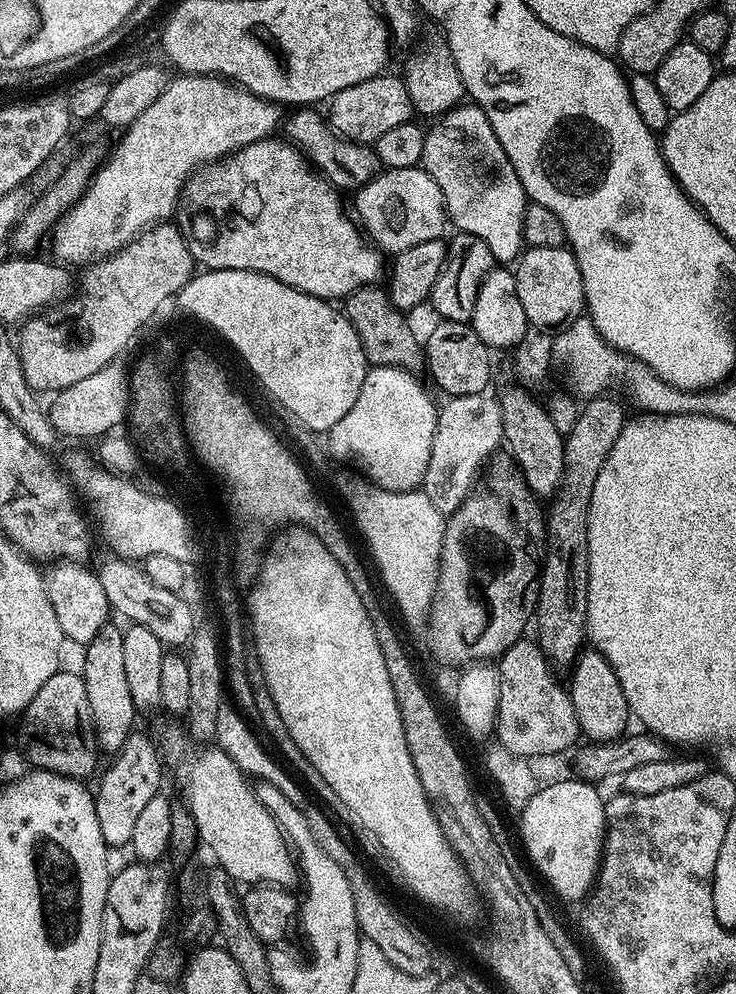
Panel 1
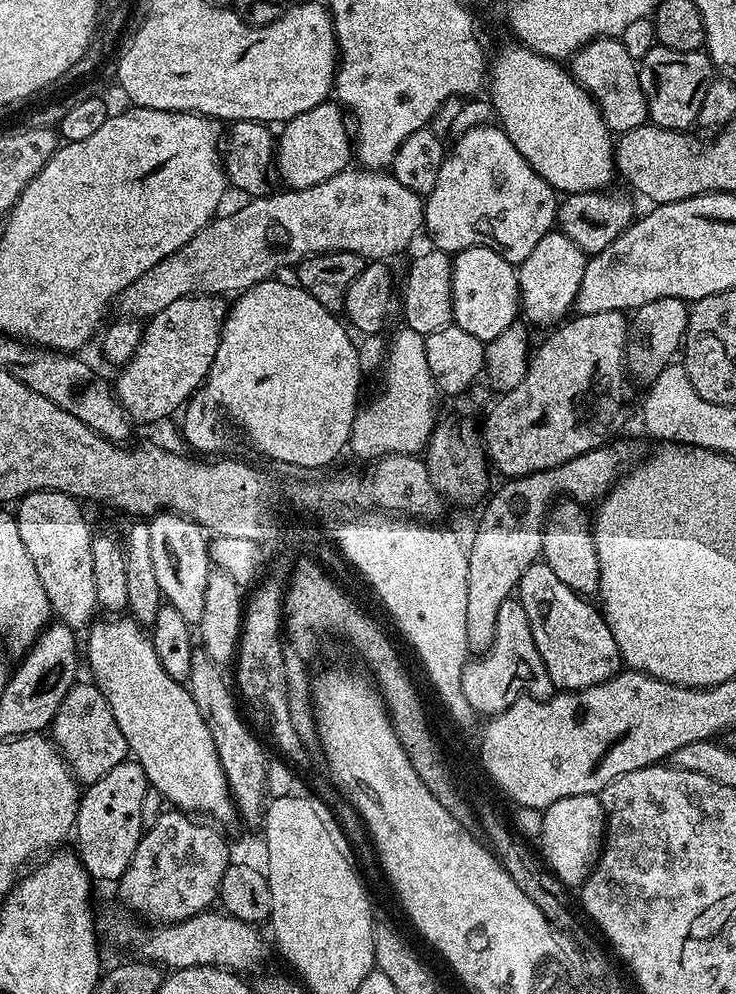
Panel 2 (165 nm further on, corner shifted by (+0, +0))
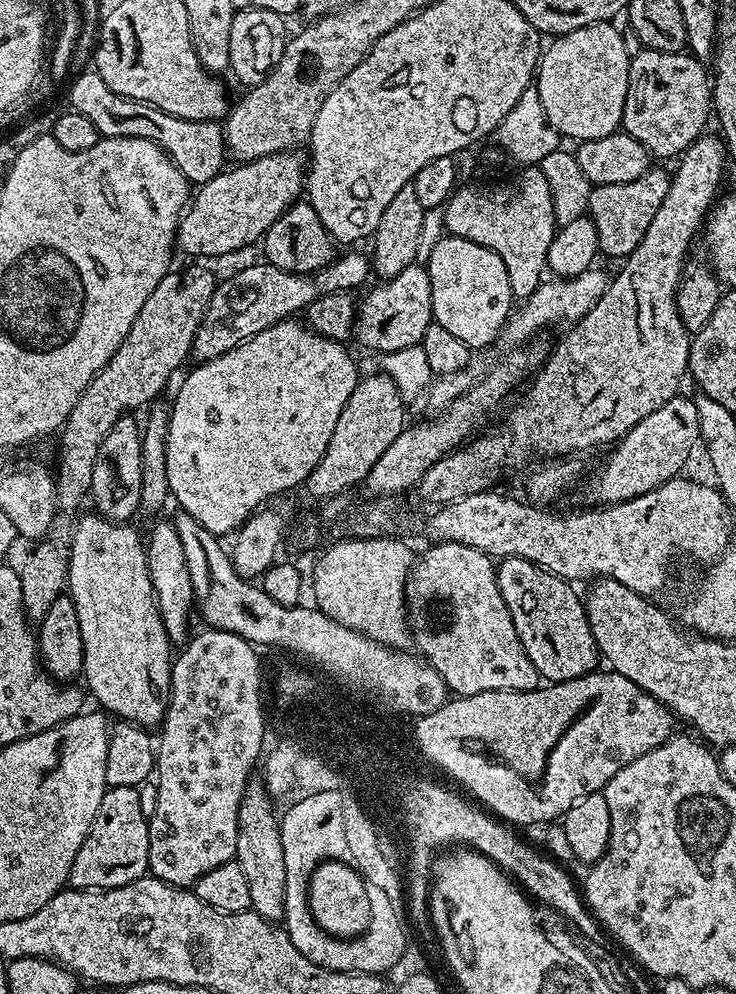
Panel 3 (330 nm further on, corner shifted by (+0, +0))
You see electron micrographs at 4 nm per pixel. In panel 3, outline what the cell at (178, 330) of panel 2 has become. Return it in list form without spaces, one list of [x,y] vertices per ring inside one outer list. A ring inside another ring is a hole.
[[[348,250],[337,255],[335,260],[322,270],[311,274],[278,270],[278,266],[267,262],[249,262],[244,269],[230,278],[221,279],[211,295],[208,312],[205,314],[192,343],[193,359],[199,363],[213,360],[228,353],[242,342],[262,334],[279,320],[295,317],[303,313],[322,294],[352,292],[363,289],[369,283],[370,260],[367,255]]]

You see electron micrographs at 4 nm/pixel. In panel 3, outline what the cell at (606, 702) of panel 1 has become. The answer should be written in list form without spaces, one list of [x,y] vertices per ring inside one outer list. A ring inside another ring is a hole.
[[[509,556],[499,561],[496,570],[498,590],[502,590],[502,598],[512,615],[514,630],[518,630],[518,638],[534,666],[540,672],[541,677],[548,682],[561,680],[573,680],[582,678],[589,672],[595,672],[598,668],[598,653],[594,634],[590,630],[588,615],[584,613],[583,599],[578,595],[571,583],[555,576],[552,572],[542,570],[537,564],[526,562],[522,558]]]

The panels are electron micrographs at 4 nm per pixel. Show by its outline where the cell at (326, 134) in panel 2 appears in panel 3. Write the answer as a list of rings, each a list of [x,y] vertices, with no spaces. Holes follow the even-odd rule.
[[[299,151],[279,152],[266,158],[251,160],[245,164],[237,163],[236,168],[229,167],[219,172],[210,182],[199,185],[185,207],[179,224],[176,226],[176,243],[179,251],[188,256],[213,256],[219,258],[231,251],[243,253],[247,244],[263,241],[266,230],[278,222],[280,215],[301,199],[302,189],[306,184],[306,164],[300,161]]]

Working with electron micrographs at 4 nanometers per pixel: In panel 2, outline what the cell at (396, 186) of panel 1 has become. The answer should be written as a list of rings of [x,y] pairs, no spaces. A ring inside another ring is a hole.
[[[352,166],[345,171],[334,174],[334,178],[326,178],[326,182],[318,182],[318,186],[283,191],[273,191],[271,194],[249,199],[247,201],[249,204],[242,205],[237,212],[232,212],[229,216],[224,216],[225,214],[217,215],[212,223],[207,224],[198,234],[194,234],[194,238],[190,238],[190,242],[186,242],[186,246],[182,246],[174,254],[162,258],[162,262],[158,262],[158,266],[152,266],[146,274],[142,274],[142,278],[138,278],[130,286],[126,286],[126,290],[120,293],[118,297],[118,305],[120,304],[119,315],[124,318],[131,318],[137,322],[144,322],[158,314],[160,310],[165,309],[166,306],[170,305],[170,302],[175,302],[181,297],[193,297],[197,294],[223,297],[225,295],[224,292],[239,294],[245,292],[248,288],[253,288],[255,284],[260,284],[264,280],[273,279],[277,275],[276,268],[290,267],[289,269],[291,269],[293,266],[299,265],[301,260],[322,252],[353,252],[361,256],[366,262],[384,262],[389,259],[387,256],[398,255],[419,232],[421,235],[424,228],[424,200],[422,197],[414,190],[406,190],[406,186],[402,186],[402,182],[398,182],[384,170],[361,170],[359,167]]]

